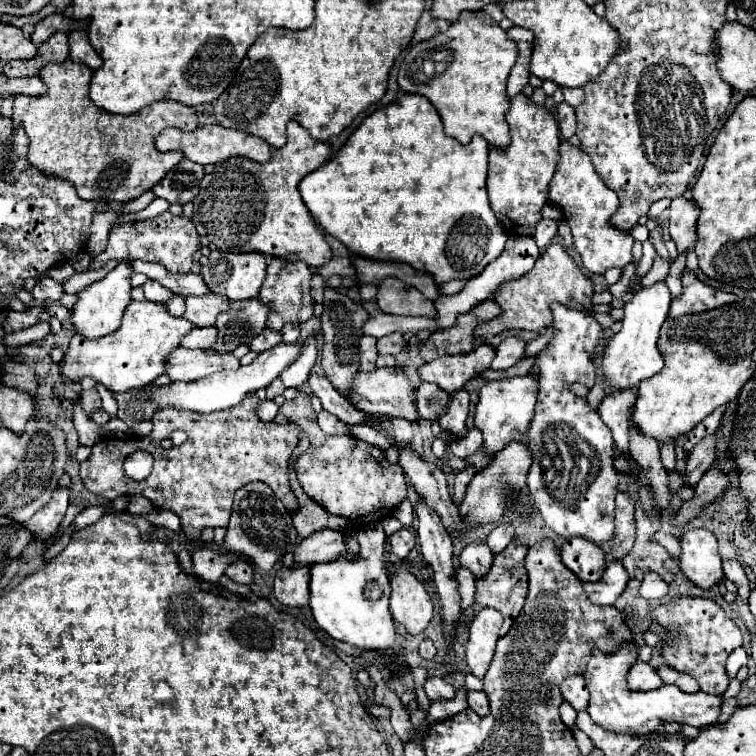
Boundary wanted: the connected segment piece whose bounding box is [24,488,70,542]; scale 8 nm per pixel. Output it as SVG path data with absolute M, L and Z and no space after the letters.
M56 488L50 502L42 510L38 510L28 522L24 522L26 530L30 530L36 538L48 542L58 532L58 526L68 508L68 500L70 500L70 490Z

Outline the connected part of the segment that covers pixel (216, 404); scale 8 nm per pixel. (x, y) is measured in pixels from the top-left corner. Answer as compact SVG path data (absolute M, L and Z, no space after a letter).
M278 344L272 350L258 354L258 358L252 364L240 366L238 370L220 370L212 374L210 378L202 378L196 382L174 382L160 388L146 386L146 394L150 394L160 408L184 408L184 410L194 410L194 412L226 410L240 404L246 398L246 394L266 388L290 362L294 362L298 350L302 350L302 344Z

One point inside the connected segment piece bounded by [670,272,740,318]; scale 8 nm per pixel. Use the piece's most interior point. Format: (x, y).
(697, 297)

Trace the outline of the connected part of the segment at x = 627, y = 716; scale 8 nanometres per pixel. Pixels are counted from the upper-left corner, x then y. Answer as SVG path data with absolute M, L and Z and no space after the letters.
M632 638L626 644L622 644L616 652L602 652L594 650L588 662L588 668L584 672L588 690L590 690L590 704L588 704L588 714L592 720L618 734L652 734L656 732L658 724L662 722L678 722L678 724L690 724L696 728L704 728L710 724L716 724L716 718L720 714L722 698L712 696L706 692L698 692L694 696L684 694L680 688L674 686L662 686L654 692L634 692L630 690L626 682L626 674L636 660L639 653L638 642Z

